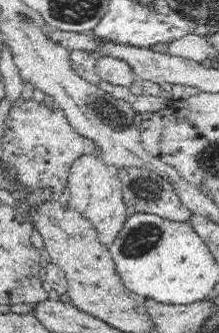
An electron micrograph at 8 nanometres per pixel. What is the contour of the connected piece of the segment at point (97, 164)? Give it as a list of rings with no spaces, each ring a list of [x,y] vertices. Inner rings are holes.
[[[84,155],[72,163],[67,184],[72,194],[73,209],[95,226],[100,242],[110,247],[129,217],[128,206],[123,198],[123,183],[115,168],[108,166],[100,157]]]

